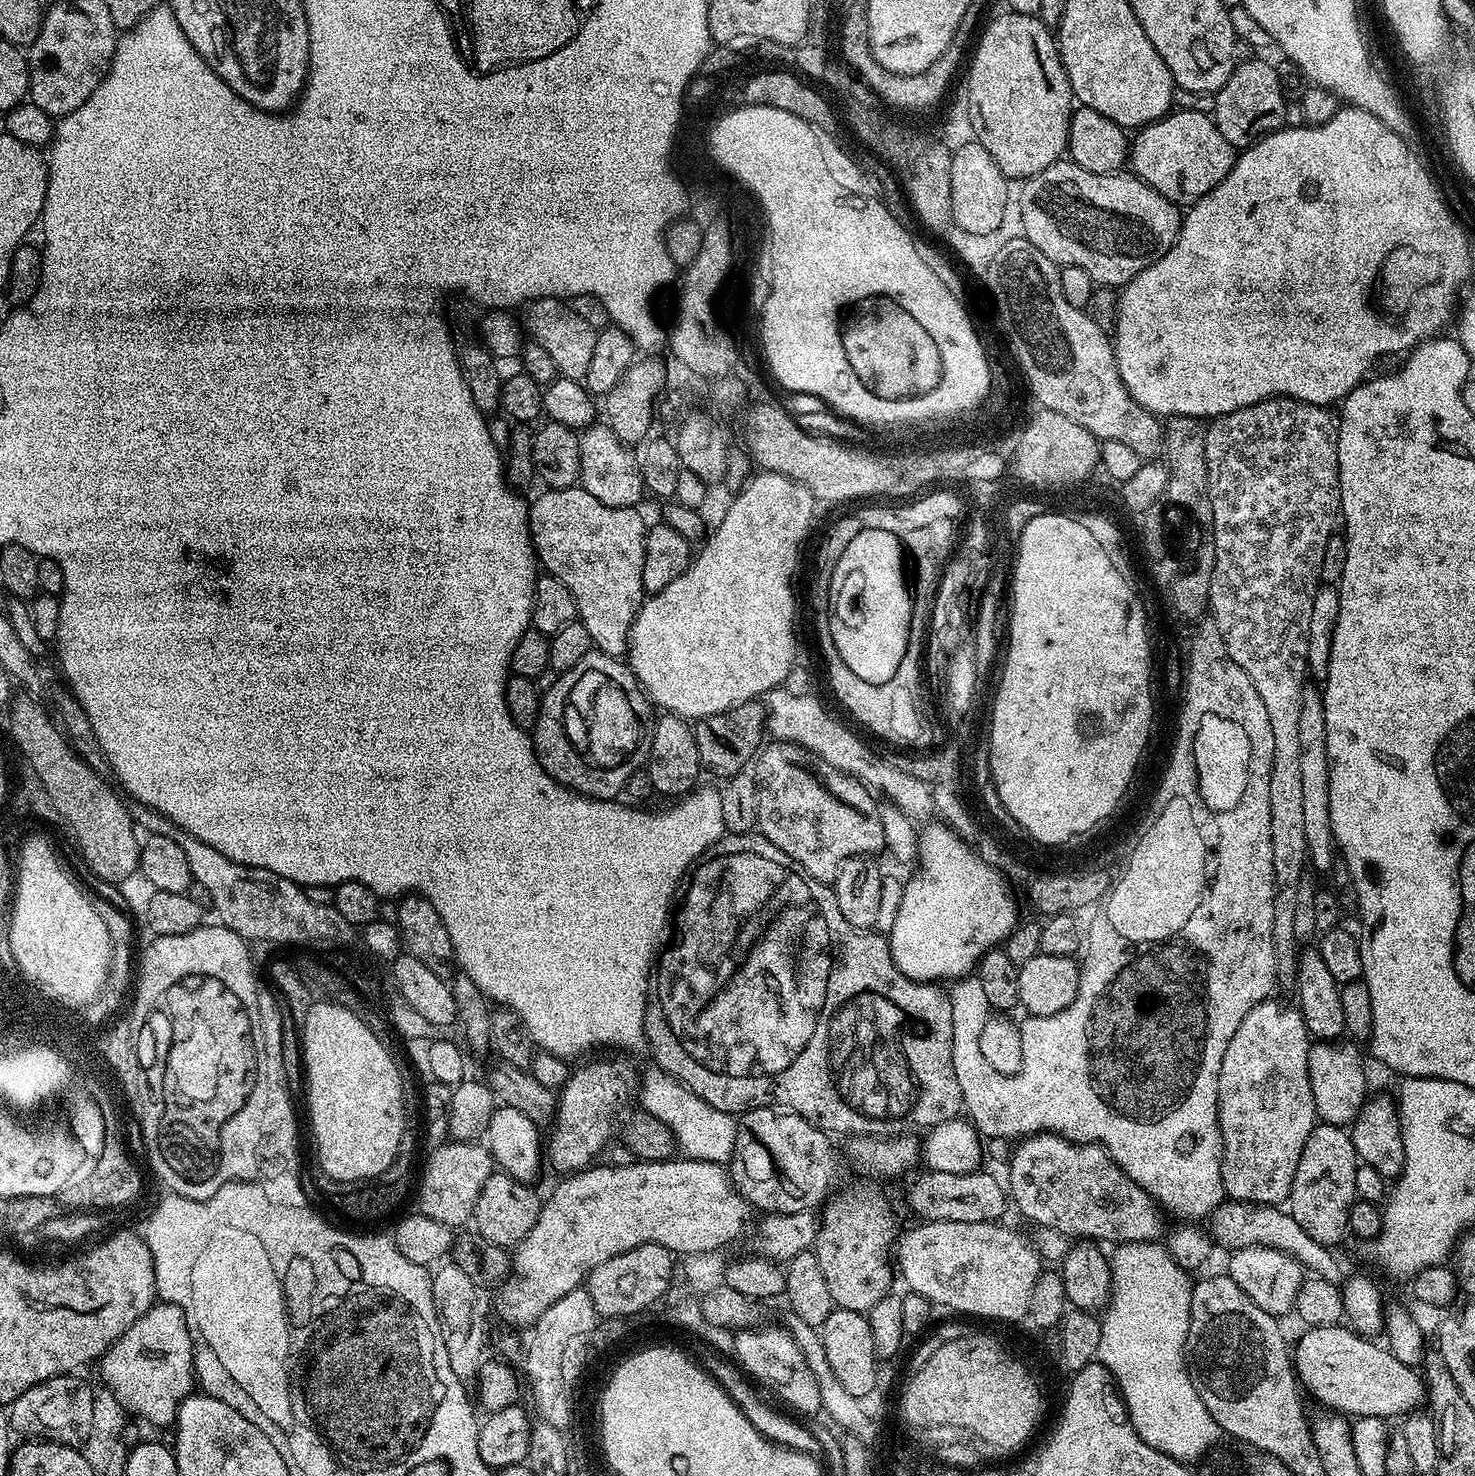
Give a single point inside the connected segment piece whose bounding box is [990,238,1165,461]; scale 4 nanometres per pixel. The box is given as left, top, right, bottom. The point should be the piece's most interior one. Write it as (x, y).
(1072, 363)

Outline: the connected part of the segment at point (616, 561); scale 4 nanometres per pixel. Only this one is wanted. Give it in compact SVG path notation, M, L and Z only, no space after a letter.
M579 486L553 488L546 494L542 494L542 498L532 500L528 509L528 530L532 533L532 546L537 561L542 565L543 571L547 575L558 578L570 590L570 594L574 594L576 615L579 623L586 626L586 634L590 634L593 649L597 652L605 652L607 656L617 658L623 657L627 653L628 638L632 635L632 623L635 622L636 616L640 612L640 606L646 599L644 591L644 555L646 554L648 528L638 513L639 511L636 508L611 508L606 506L602 502L598 502L598 498L594 498L594 494L590 494L586 489Z

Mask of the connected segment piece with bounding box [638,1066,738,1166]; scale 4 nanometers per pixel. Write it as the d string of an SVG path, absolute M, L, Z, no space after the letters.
M649 1066L643 1069L642 1079L638 1084L638 1100L641 1100L643 1111L654 1114L674 1134L676 1147L687 1159L701 1160L711 1164L727 1165L736 1149L736 1130L738 1120L731 1112L723 1112L710 1102L676 1080L669 1072Z

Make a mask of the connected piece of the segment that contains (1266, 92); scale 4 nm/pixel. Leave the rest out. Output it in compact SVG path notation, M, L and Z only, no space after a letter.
M1241 59L1233 68L1230 78L1215 93L1214 119L1222 138L1230 142L1233 149L1252 147L1257 140L1285 127L1284 108L1286 97L1280 85L1280 72L1272 69L1264 60Z

